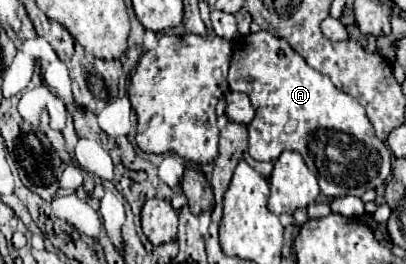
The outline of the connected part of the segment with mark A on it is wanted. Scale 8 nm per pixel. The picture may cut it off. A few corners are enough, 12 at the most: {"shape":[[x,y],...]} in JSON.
{"shape":[[266,30],[234,44],[248,154],[300,152],[328,198],[390,176],[364,106]]}

